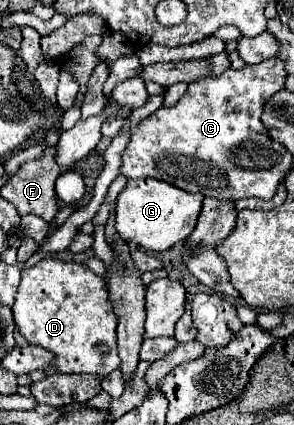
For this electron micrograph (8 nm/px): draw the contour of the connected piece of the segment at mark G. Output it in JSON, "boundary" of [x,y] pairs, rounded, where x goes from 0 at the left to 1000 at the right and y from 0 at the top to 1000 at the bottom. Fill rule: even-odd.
{"boundary":[[[531,419],[435,424],[395,475],[395,541],[429,569],[456,569],[503,593],[558,593],[660,541],[680,499],[680,456],[633,456],[633,447],[605,447]]]}

